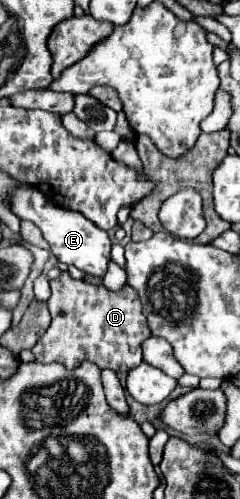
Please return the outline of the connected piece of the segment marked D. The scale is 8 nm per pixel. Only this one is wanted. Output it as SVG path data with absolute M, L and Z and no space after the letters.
M62 272L58 278L50 280L50 288L52 296L48 308L52 324L32 348L36 362L60 362L70 370L82 360L88 360L114 372L128 372L142 362L140 344L150 336L150 330L142 314L140 298L130 286L112 292L86 280L74 280L68 272Z

